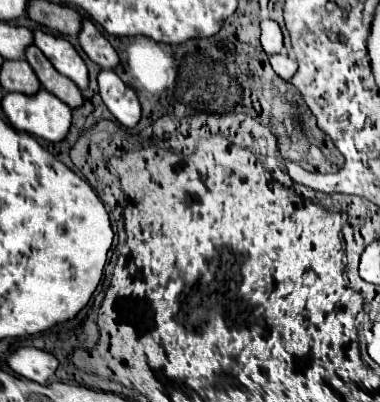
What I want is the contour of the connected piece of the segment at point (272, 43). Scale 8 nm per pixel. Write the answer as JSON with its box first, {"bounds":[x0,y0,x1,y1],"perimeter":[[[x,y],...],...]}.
{"bounds":[260,19,284,55],"perimeter":[[[262,19],[260,21],[260,29],[262,29],[262,37],[260,37],[260,43],[264,47],[264,51],[268,55],[274,55],[274,53],[280,53],[284,43],[282,43],[282,31],[278,27],[276,21],[272,19]]]}

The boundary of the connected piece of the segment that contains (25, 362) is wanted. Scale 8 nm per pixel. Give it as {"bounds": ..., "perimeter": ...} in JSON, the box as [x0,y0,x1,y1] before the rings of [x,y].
{"bounds":[8,347,58,385],"perimeter":[[[22,347],[8,357],[8,365],[16,375],[44,385],[54,377],[58,361],[50,353],[32,347]]]}

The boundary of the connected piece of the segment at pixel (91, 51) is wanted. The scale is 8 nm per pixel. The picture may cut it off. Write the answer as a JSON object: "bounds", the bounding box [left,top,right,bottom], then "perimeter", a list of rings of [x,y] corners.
{"bounds":[78,13,120,69],"perimeter":[[[82,13],[82,27],[78,33],[78,43],[84,49],[84,53],[98,63],[102,69],[116,69],[120,59],[114,47],[106,41],[106,37],[96,29],[96,25]]]}

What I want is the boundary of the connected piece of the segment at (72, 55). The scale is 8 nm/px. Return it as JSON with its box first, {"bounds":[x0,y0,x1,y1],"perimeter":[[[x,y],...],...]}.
{"bounds":[34,29,88,89],"perimeter":[[[34,29],[34,45],[46,55],[46,59],[68,79],[72,79],[80,89],[88,87],[88,67],[72,47],[70,41],[58,37],[54,33],[44,33],[42,29]]]}

